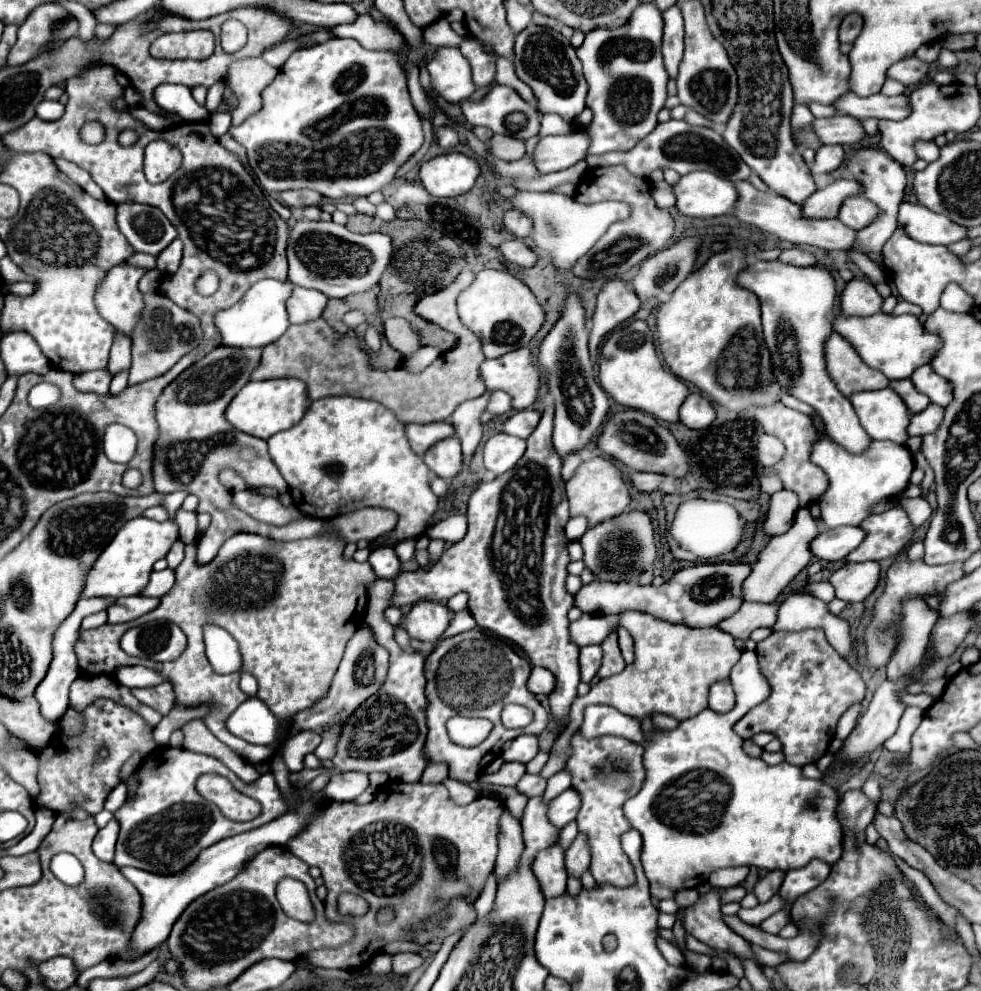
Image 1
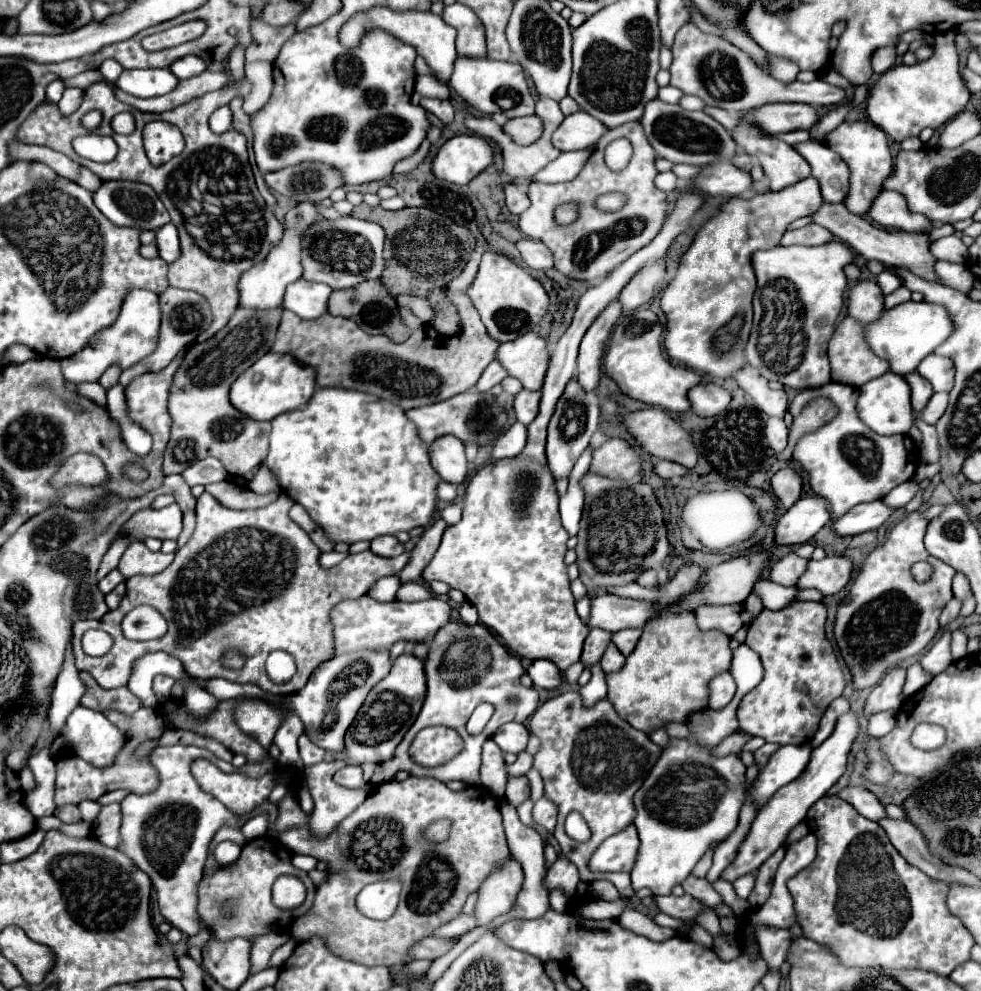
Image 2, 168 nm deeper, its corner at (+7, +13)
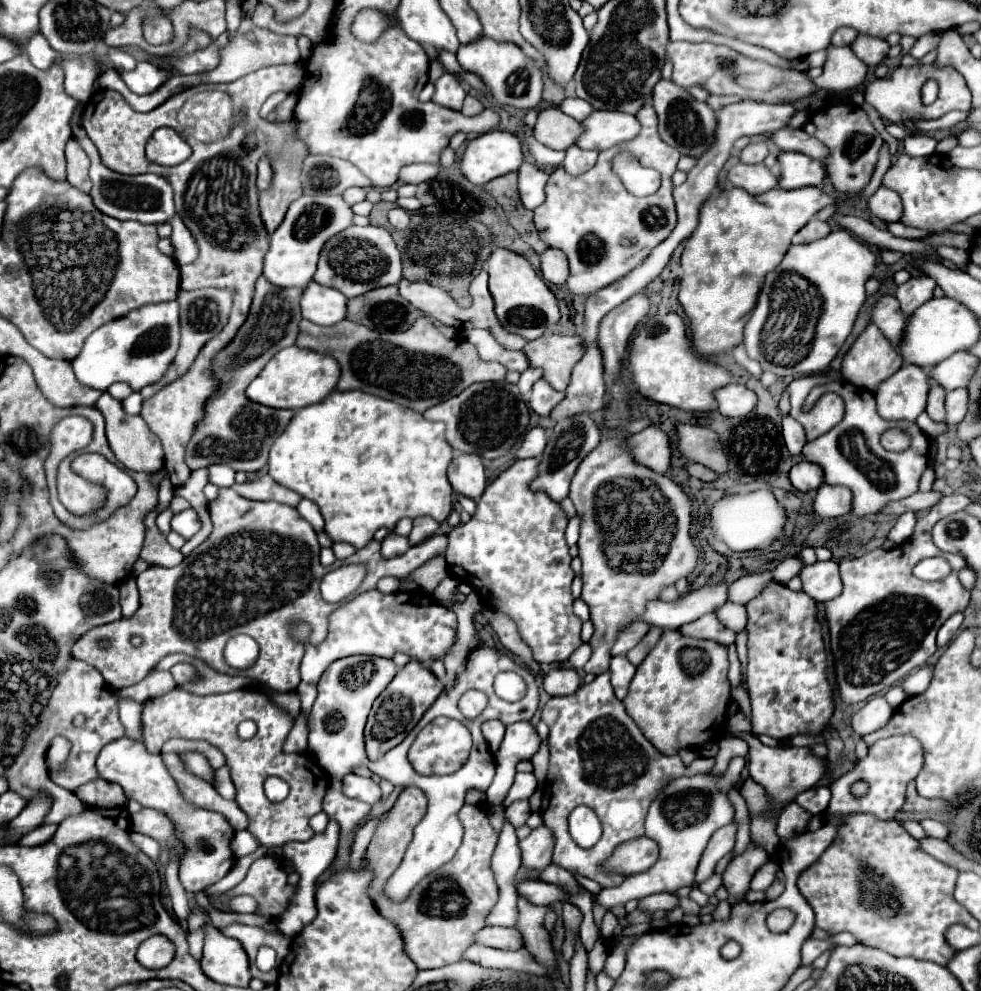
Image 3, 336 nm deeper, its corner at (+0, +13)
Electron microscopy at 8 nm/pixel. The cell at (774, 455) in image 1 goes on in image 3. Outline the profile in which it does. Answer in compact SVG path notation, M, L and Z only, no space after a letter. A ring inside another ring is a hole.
M788 415L782 421L782 435L784 435L788 451L792 455L800 455L802 447L806 445L806 431L802 431L802 427Z

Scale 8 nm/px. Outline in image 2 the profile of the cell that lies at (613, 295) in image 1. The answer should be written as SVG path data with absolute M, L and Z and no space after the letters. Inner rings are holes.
M615 299L615 303L609 303L603 309L603 315L599 315L595 323L591 323L591 327L587 329L587 335L581 341L577 379L585 391L591 391L597 387L597 381L601 377L601 357L605 351L605 343L619 315L621 315L621 307L619 307L619 299Z

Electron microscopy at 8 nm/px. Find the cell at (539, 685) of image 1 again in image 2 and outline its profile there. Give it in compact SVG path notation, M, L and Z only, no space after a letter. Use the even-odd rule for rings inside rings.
M547 659L533 661L531 667L527 669L527 675L533 679L533 683L537 687L543 687L543 689L555 689L561 685L559 667L555 667L555 663L551 663Z

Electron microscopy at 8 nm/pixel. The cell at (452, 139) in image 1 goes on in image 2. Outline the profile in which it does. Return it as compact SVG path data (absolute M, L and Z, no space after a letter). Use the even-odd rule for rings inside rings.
M421 99L421 107L431 111L435 117L439 117L445 125L453 121L453 105L449 101L439 101L439 99Z

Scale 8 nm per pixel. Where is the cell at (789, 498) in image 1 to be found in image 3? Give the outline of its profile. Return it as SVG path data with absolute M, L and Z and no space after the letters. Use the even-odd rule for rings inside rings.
M800 461L790 471L790 481L798 491L812 491L824 483L822 469L810 461Z

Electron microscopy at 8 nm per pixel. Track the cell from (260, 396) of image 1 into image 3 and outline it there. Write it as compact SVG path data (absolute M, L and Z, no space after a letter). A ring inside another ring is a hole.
M286 347L278 351L262 369L262 373L248 385L246 395L252 401L266 407L302 409L326 399L336 389L338 379L340 379L340 367L332 355L316 353L310 349L300 349L300 347Z

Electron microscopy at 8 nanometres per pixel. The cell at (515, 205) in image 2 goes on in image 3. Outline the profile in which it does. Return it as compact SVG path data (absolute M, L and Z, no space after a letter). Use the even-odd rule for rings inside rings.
M524 163L518 171L518 191L526 209L536 209L546 199L546 181L550 173L536 167L534 163Z

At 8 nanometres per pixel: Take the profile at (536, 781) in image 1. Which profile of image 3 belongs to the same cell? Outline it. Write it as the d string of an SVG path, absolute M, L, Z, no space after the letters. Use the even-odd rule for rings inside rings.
M526 799L526 801L516 801L516 803L512 803L512 805L506 809L506 821L508 821L514 829L522 827L528 817L530 817L528 799Z

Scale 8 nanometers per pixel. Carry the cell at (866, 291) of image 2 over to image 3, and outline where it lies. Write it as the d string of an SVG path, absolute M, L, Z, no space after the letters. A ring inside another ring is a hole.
M882 297L874 311L872 311L872 323L884 333L884 337L892 343L892 345L900 345L900 341L904 339L904 327L906 327L908 317L900 311L900 303L896 301L896 297Z

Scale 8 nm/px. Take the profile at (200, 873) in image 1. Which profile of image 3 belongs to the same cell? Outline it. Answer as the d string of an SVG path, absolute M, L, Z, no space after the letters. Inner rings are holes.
M238 831L232 839L232 851L236 857L244 857L254 853L260 847L258 839L254 839L254 835L250 831Z

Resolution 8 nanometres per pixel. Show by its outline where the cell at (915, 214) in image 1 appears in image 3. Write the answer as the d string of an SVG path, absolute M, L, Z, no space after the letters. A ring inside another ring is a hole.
M880 187L870 199L868 199L868 207L870 211L890 223L890 221L896 221L900 215L902 215L902 201L900 201L900 195L896 191L890 191L888 187Z

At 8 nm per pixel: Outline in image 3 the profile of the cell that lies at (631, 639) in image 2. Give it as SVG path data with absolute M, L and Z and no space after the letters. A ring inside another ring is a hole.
M658 627L650 629L650 633L648 633L634 649L630 649L630 651L626 653L626 659L628 659L630 663L634 663L634 665L640 665L640 663L644 661L644 657L650 653L650 649L658 643L660 635L662 635L662 629L658 629Z

